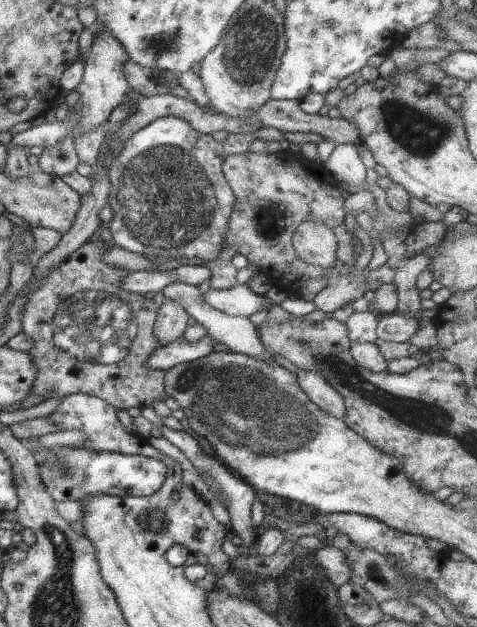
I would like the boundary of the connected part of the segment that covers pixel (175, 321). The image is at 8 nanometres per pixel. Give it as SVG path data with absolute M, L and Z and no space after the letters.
M166 300L159 306L157 319L154 323L154 334L157 343L164 346L178 340L185 333L188 326L189 314L184 307L174 302Z

